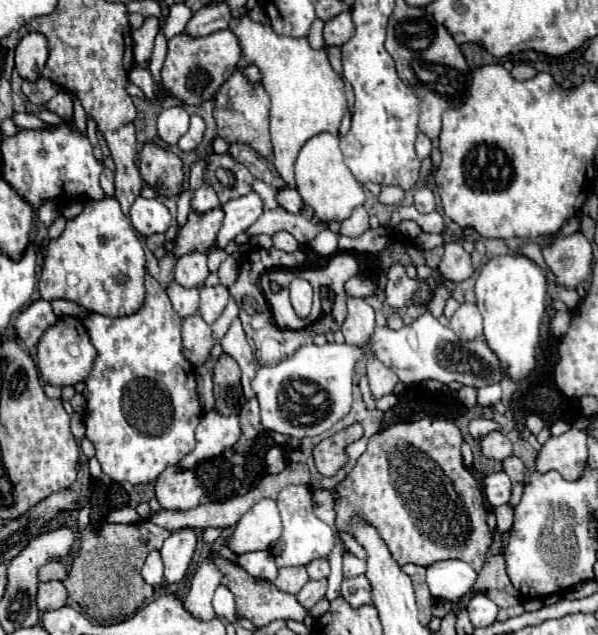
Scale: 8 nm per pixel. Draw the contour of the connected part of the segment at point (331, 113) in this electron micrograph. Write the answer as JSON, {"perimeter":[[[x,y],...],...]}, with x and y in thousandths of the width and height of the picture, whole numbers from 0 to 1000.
{"perimeter":[[[400,25],[383,38],[383,47],[403,63],[410,98],[436,107],[436,132],[453,154],[453,217],[457,217],[457,258],[477,290],[493,296],[490,258],[503,230],[537,211],[564,211],[570,186],[580,173],[574,145],[574,123],[554,107],[547,76],[523,79],[513,60],[470,60],[446,38],[423,35],[416,25]]]}

